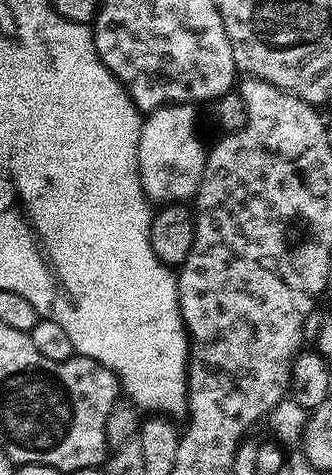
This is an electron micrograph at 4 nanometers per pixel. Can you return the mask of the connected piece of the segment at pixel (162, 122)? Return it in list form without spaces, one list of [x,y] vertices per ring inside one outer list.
[[[165,104],[142,121],[138,173],[146,199],[155,205],[193,201],[204,178],[208,144],[198,137],[198,111],[192,104]]]

